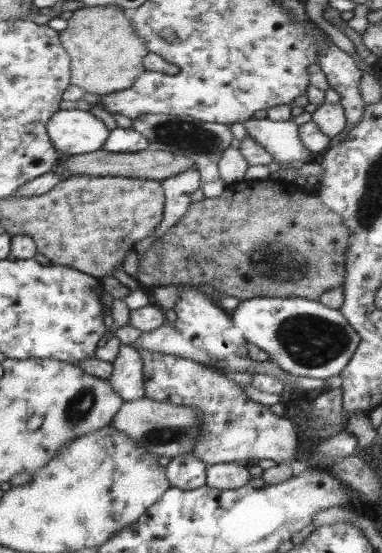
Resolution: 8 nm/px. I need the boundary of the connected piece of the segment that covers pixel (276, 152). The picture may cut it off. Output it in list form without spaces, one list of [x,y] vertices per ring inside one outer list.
[[[250,118],[243,122],[243,126],[247,134],[272,156],[272,162],[289,164],[309,159],[309,151],[302,145],[297,125],[291,119],[268,121],[266,118]]]

